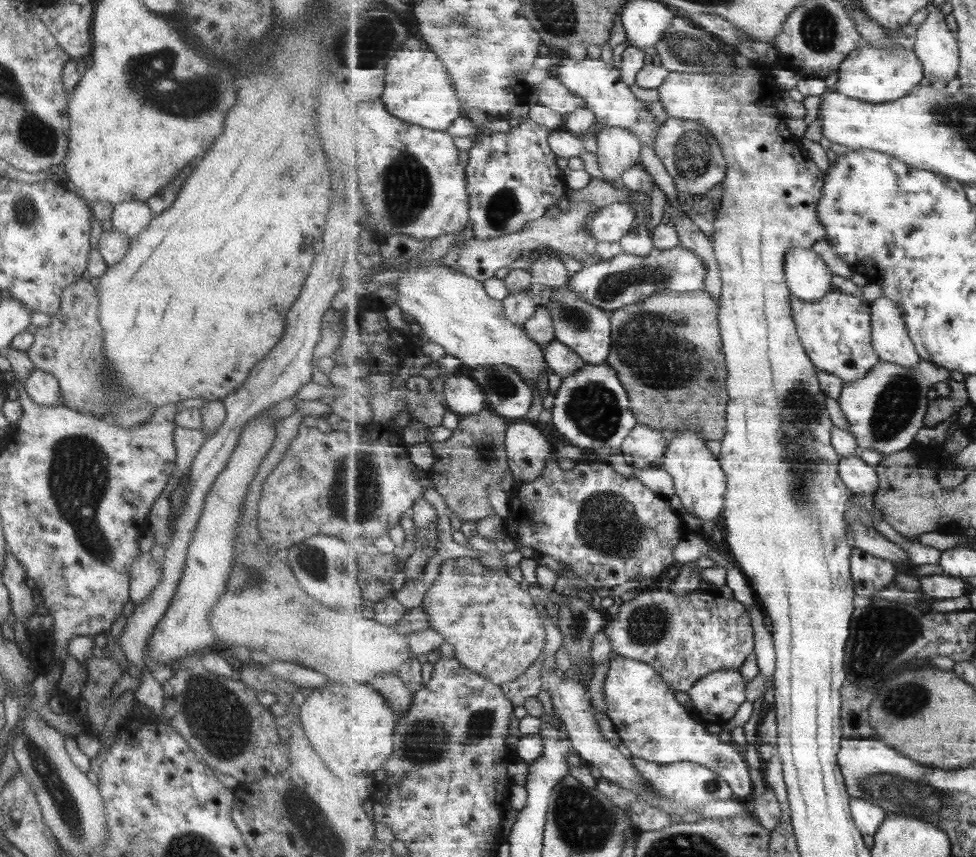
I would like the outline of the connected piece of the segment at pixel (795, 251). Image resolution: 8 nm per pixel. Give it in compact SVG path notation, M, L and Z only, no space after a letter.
M791 247L786 258L786 281L792 294L813 302L832 291L833 272L813 248Z

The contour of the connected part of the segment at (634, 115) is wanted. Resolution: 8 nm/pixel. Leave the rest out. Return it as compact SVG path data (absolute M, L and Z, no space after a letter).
M566 52L561 54L563 54L563 63L555 68L553 76L557 76L573 94L584 98L585 105L596 115L597 123L607 127L629 129L637 135L642 146L650 145L654 149L662 126L657 124L657 116L649 112L649 103L633 96L629 85L622 81L619 70L613 64L607 64L600 59L593 60L587 56L585 61L577 63L573 62Z

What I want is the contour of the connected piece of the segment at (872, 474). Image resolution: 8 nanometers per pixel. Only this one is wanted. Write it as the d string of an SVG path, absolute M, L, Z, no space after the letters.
M859 455L840 457L839 472L843 483L854 495L871 495L879 491L879 476L874 466L869 466Z

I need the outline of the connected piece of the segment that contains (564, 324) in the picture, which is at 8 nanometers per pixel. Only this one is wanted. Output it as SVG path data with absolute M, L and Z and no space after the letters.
M568 282L554 289L554 300L546 306L555 319L556 339L574 349L587 364L606 364L612 349L610 312L581 300L570 289Z

